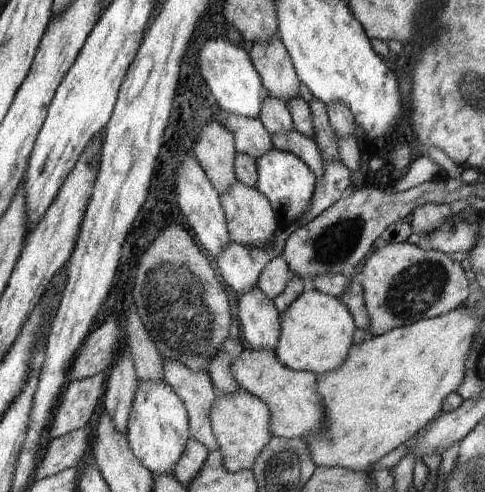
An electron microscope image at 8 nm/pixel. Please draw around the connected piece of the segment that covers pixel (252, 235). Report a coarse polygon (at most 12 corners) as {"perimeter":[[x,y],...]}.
{"perimeter":[[240,181],[219,194],[232,241],[265,247],[275,210]]}

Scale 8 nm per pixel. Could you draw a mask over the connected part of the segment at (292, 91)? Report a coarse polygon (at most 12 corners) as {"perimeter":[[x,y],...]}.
{"perimeter":[[278,36],[248,54],[268,94],[300,97],[300,80]]}

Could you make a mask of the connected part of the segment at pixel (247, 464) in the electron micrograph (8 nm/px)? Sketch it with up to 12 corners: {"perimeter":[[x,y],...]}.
{"perimeter":[[240,388],[209,410],[226,470],[251,469],[271,415]]}

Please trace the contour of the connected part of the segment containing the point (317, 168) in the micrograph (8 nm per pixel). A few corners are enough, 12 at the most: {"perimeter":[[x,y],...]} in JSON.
{"perimeter":[[292,129],[271,134],[275,149],[295,154],[323,177],[321,152],[312,138]]}

